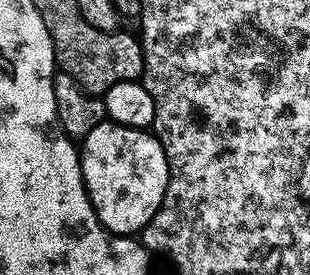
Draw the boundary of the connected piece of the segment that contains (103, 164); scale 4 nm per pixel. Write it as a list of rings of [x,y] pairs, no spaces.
[[[103,122],[80,141],[80,159],[86,193],[107,232],[129,237],[141,233],[160,210],[170,177],[168,158],[157,136],[140,128]]]

